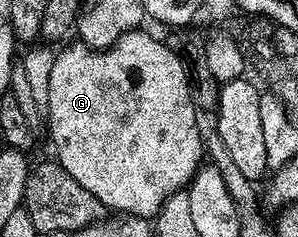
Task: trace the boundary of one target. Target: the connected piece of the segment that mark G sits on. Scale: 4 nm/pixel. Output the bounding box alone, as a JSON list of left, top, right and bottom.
[46,28,206,220]

